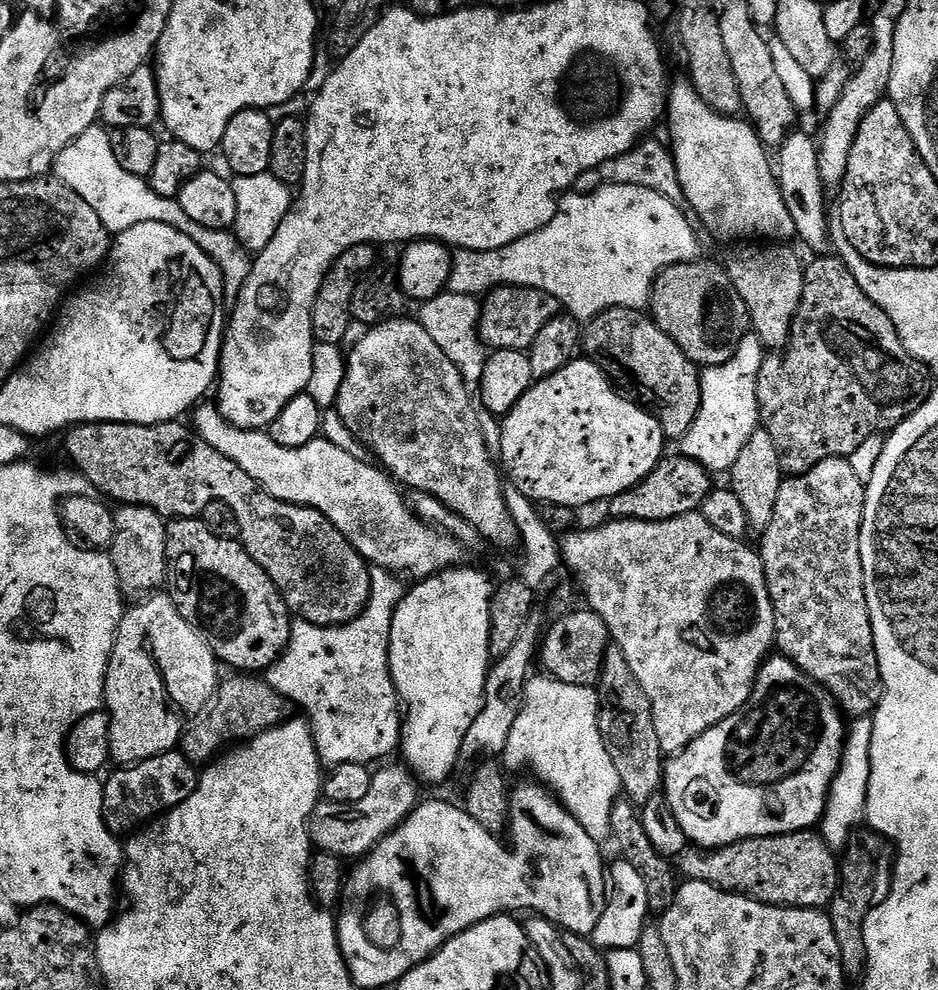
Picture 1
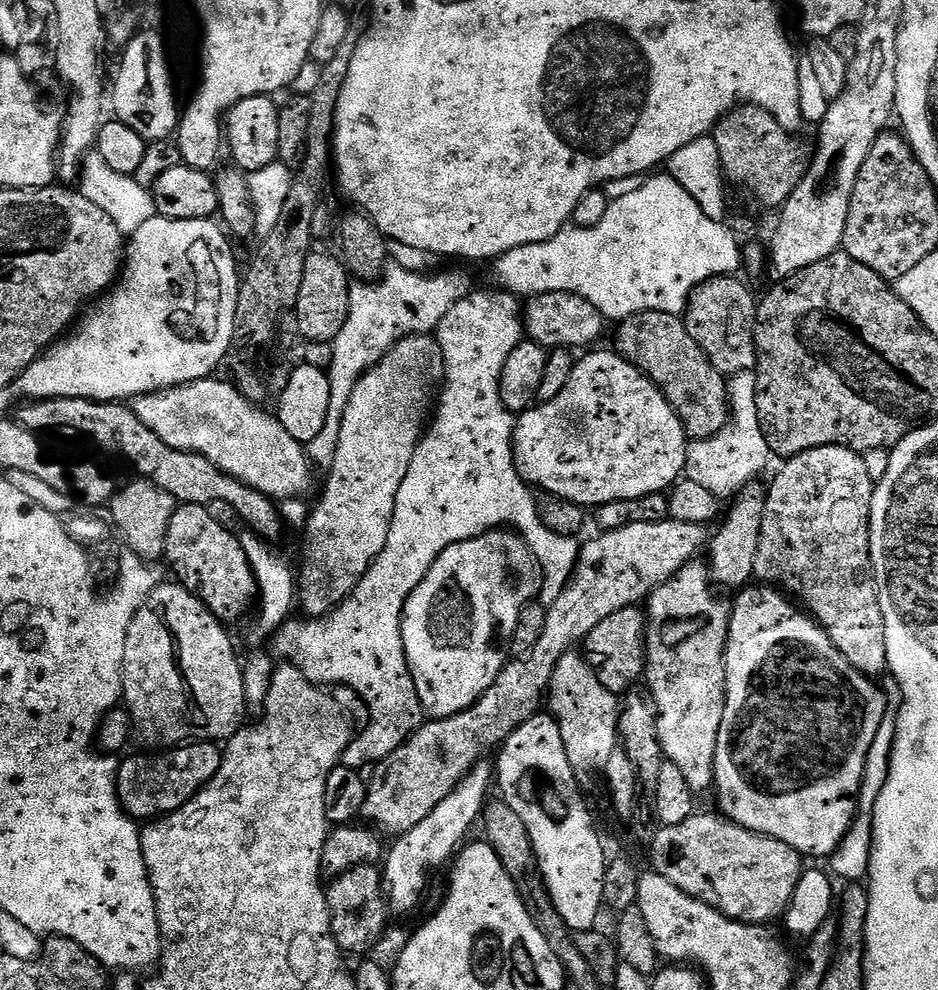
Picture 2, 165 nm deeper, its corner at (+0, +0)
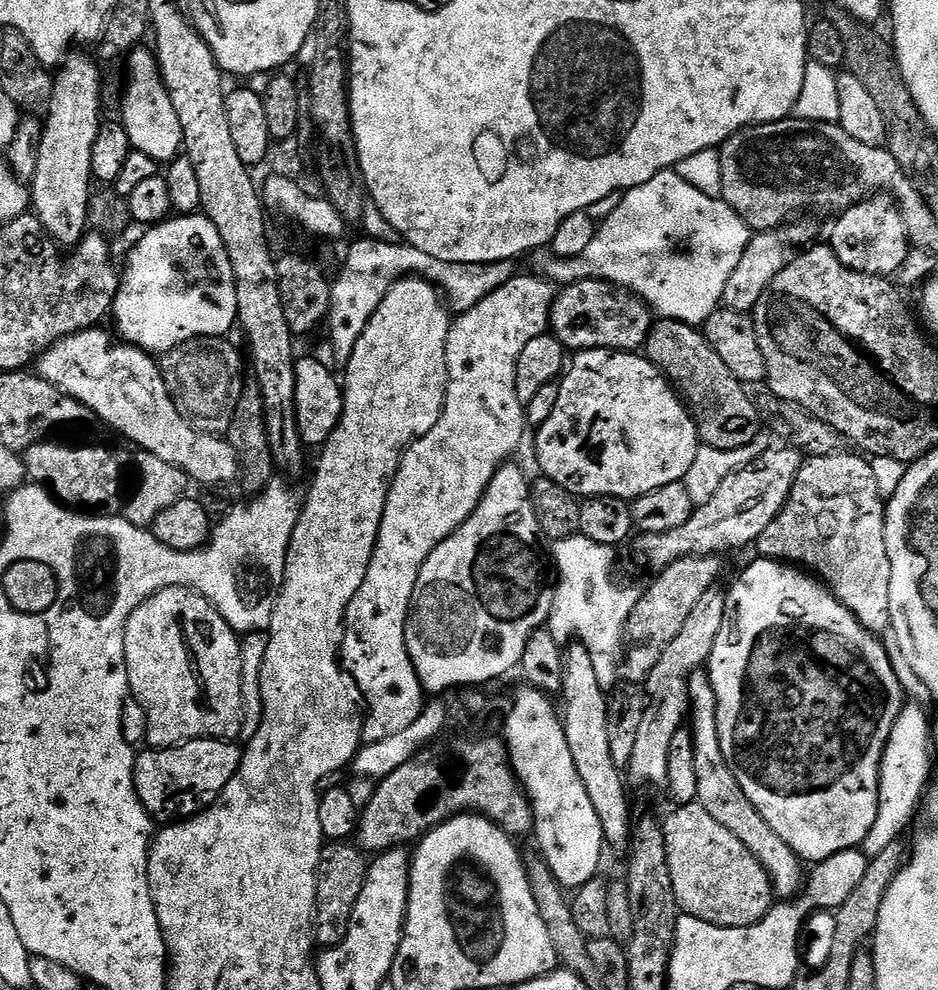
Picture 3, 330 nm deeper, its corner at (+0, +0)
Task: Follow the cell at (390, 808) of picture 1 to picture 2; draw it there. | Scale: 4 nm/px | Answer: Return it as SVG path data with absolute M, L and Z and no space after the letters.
M671 518L663 520L655 524L654 522L638 522L634 526L622 526L622 530L610 530L609 532L600 532L596 534L593 540L584 540L580 557L576 563L576 568L572 571L572 576L568 579L568 584L562 590L562 594L558 594L558 598L554 603L547 605L548 613L546 614L546 626L542 626L542 638L538 638L538 646L533 650L532 655L527 658L516 658L511 662L505 663L504 668L498 674L496 683L490 686L490 690L486 690L479 698L476 704L472 704L466 710L462 710L456 716L448 716L445 720L438 720L435 718L429 719L429 724L421 723L417 731L413 732L399 748L395 748L391 754L389 754L386 767L388 772L380 772L376 777L371 777L370 780L370 812L372 808L372 820L371 823L375 825L381 833L389 832L389 837L399 838L404 835L405 832L414 830L414 826L418 826L418 822L422 822L422 818L426 818L426 814L430 814L430 810L434 810L438 806L438 802L442 802L442 798L446 798L446 794L450 794L454 790L454 786L458 786L458 782L462 782L462 778L471 772L475 764L481 763L483 752L488 752L499 749L503 745L504 741L510 738L510 734L514 734L514 730L518 726L522 726L531 716L537 715L541 711L540 699L545 699L546 693L549 691L552 683L552 675L554 670L558 666L558 662L568 652L573 651L581 642L588 639L588 636L594 630L594 626L598 626L598 622L603 622L606 618L610 618L610 614L618 614L618 610L626 610L633 606L640 606L647 601L651 596L653 590L658 586L662 586L671 578L676 576L681 570L682 566L686 566L691 560L697 559L701 555L700 551L705 551L706 548L706 536L704 540L704 532L706 532L705 525L695 524L694 522L678 522Z

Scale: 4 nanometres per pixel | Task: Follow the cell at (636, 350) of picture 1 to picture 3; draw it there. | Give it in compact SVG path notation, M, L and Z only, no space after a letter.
M657 319L643 351L648 361L667 376L669 384L686 401L703 447L738 450L753 444L757 436L761 435L762 417L757 401L748 397L749 389L738 378L734 378L734 374L730 374L730 366L718 358L718 350L710 346L699 327L677 320Z

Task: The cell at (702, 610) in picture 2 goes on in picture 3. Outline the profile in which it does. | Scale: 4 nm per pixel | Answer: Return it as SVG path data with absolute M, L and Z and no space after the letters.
M701 670L692 675L688 682L688 694L690 697L691 720L690 727L694 738L694 762L698 773L698 794L696 799L712 818L718 818L722 826L726 826L732 834L744 843L762 862L766 874L772 879L773 893L781 901L788 902L801 895L806 884L806 868L799 856L762 818L762 814L746 798L742 786L738 782L736 773L728 763L726 754L722 754L722 742L718 738L718 718L716 717L716 695L712 689L712 683L708 680L707 671Z

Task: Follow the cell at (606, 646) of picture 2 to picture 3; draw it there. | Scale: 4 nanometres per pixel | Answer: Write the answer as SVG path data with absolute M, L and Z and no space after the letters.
M687 556L678 558L669 568L663 569L660 576L647 589L641 591L640 600L628 619L626 633L630 643L622 657L622 676L629 684L644 684L650 670L658 658L662 658L662 650L678 638L678 630L686 623L686 618L694 610L694 606L702 599L706 590L717 587L720 576L720 556Z

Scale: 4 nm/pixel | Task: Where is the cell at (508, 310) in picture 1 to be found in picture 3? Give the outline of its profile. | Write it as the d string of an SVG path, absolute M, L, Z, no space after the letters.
M579 280L563 285L556 293L550 313L550 332L563 342L565 349L573 353L585 352L591 348L609 348L612 352L639 353L648 341L654 323L654 313L646 301L633 296L626 288L620 288L608 280Z

